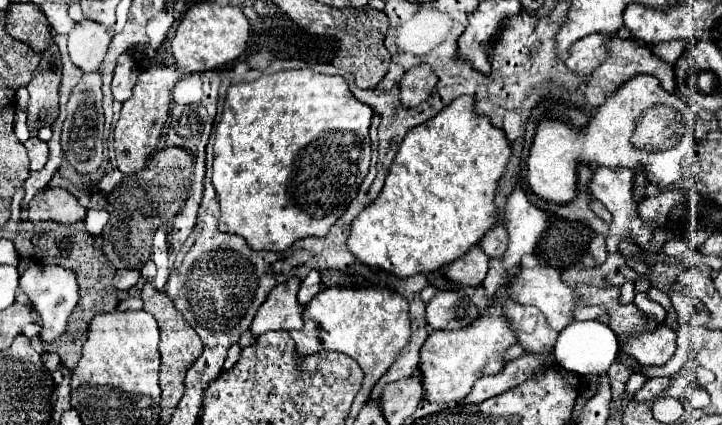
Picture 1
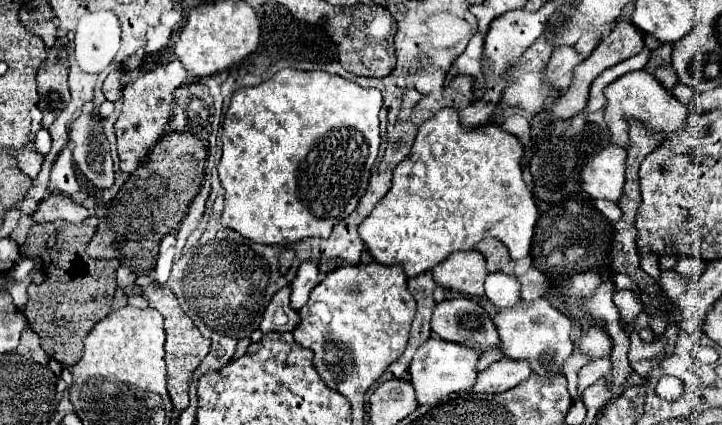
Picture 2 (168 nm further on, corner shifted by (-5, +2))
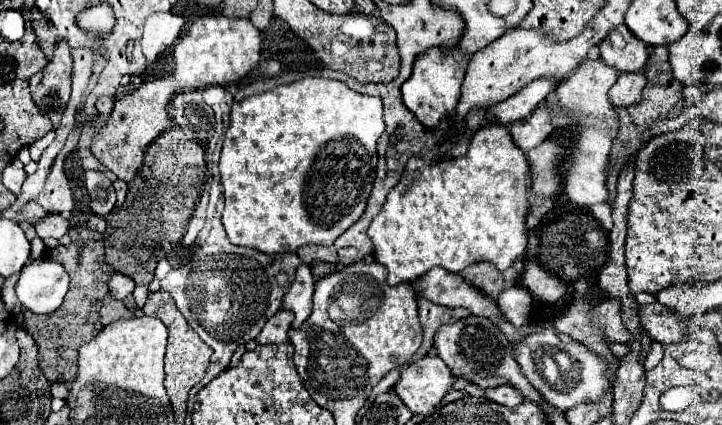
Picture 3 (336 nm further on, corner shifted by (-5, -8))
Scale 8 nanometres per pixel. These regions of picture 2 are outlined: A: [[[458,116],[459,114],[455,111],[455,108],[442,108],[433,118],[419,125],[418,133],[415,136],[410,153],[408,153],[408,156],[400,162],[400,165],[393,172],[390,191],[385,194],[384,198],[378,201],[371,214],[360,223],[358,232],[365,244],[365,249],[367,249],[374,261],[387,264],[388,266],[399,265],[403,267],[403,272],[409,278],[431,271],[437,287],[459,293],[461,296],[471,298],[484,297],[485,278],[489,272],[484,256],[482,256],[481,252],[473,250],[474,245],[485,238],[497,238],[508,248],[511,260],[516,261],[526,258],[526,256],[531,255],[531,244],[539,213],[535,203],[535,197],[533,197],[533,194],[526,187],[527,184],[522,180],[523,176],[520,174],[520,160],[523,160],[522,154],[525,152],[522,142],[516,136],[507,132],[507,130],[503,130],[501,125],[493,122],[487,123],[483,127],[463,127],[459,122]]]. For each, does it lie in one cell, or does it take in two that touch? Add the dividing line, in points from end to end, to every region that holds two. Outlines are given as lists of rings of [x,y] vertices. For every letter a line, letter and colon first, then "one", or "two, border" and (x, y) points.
A: two, border (472, 250), (453, 251), (430, 270)

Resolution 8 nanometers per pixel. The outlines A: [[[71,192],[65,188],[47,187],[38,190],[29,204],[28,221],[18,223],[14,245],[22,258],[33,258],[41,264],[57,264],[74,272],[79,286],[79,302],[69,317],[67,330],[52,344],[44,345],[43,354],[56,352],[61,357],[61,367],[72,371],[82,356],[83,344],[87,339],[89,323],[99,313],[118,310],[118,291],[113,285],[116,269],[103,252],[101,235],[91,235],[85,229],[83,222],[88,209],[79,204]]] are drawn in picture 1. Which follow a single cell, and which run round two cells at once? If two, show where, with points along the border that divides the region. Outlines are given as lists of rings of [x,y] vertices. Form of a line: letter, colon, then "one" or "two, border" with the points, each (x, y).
A: two, border (28, 221), (51, 220), (66, 224), (79, 220), (82, 221)

